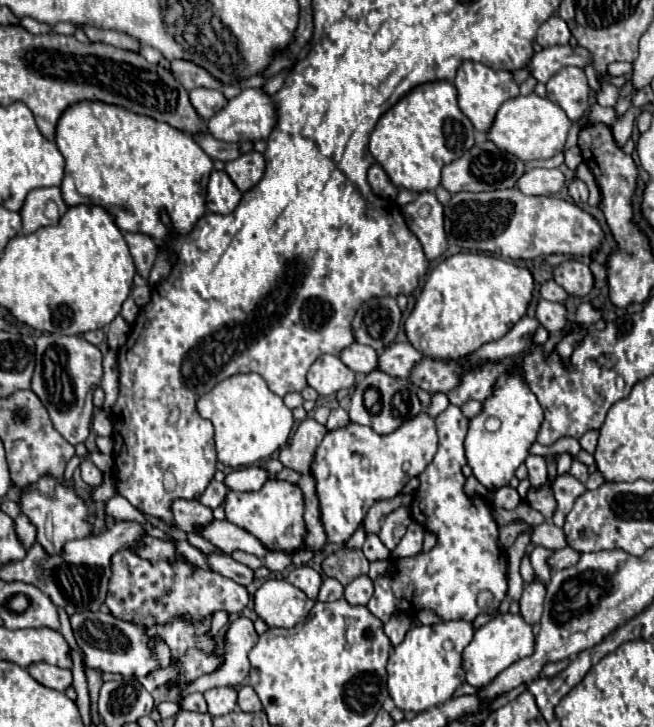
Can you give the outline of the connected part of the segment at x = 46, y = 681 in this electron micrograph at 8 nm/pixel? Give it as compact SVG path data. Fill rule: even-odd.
M47 663L31 665L27 671L29 671L31 677L37 679L41 685L45 685L45 687L49 687L49 689L55 689L55 691L65 691L65 689L71 687L71 683L73 683L73 677L71 677L71 671L69 671L69 669L53 667L53 665L47 665Z

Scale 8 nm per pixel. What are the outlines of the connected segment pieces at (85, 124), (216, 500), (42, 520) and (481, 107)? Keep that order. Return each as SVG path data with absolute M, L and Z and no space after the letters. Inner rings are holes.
M81 101L81 103L71 105L71 107L61 115L61 119L59 119L59 123L57 123L57 141L55 141L55 143L57 143L59 151L63 153L63 157L65 157L65 161L67 161L67 165L65 165L65 179L63 179L63 183L61 183L61 191L63 191L65 203L67 203L67 205L101 205L101 207L105 207L107 211L115 213L115 223L117 223L117 227L119 227L121 231L125 231L125 233L129 233L129 231L133 231L133 233L143 233L143 235L149 235L149 237L153 237L155 241L163 243L163 241L167 241L167 239L171 239L171 237L175 237L175 235L187 235L187 233L193 229L193 223L197 223L197 219L201 219L201 215L205 215L205 187L207 187L209 175L211 175L211 171L213 171L213 161L211 161L211 157L197 145L197 141L195 141L191 135L187 135L187 133L183 133L183 131L179 131L179 129L173 129L173 127L167 125L167 123L155 121L155 119L145 117L145 115L137 115L137 113L127 111L127 109L123 109L123 107L117 107L117 105L107 105L107 103L101 103L101 101ZM161 211L167 211L167 215L169 215L169 219L171 219L171 227L161 221Z
M211 481L209 483L209 487L205 489L205 493L201 495L201 503L205 505L205 507L211 507L211 509L217 509L219 505L223 505L225 503L225 495L229 493L229 489L225 487L225 483L219 483L219 481Z
M41 477L37 483L29 485L21 499L21 509L25 515L29 515L31 523L37 525L37 543L41 543L49 555L59 553L65 541L81 539L91 533L85 501L81 501L77 493L71 487L67 487L63 481Z
M465 61L459 67L453 85L457 87L459 109L469 117L473 127L481 133L487 133L489 127L493 125L493 119L497 115L497 107L501 107L501 103L515 99L519 95L519 87L513 81L509 71L495 71L483 63L473 63L473 61Z

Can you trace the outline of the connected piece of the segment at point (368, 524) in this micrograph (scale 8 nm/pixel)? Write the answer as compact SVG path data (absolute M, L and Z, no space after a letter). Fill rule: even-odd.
M389 499L389 501L377 501L371 509L369 509L369 513L367 513L367 517L365 517L365 521L363 521L363 525L365 525L365 533L379 533L381 531L381 523L385 521L385 517L391 513L391 511L395 511L397 507L401 507L401 505L409 505L411 503L411 499Z

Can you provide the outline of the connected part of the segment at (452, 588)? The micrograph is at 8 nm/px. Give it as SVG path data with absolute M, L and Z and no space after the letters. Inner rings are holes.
M449 405L435 419L435 423L437 423L437 435L439 435L439 451L435 453L433 461L425 467L425 471L419 475L421 485L409 509L417 523L421 523L425 529L437 535L437 545L431 551L415 557L393 559L385 575L375 579L375 593L367 603L367 609L383 623L387 623L393 617L393 611L405 611L407 615L415 615L421 609L435 611L443 621L453 621L453 619L473 621L477 615L491 613L493 609L497 609L507 595L507 555L497 543L497 525L491 517L491 505L479 497L469 499L463 493L463 483L465 483L465 477L461 473L461 467L465 465L463 441L469 431L469 419L463 415L461 407ZM481 589L489 589L495 595L495 601L491 603L489 609L477 607L477 593Z

